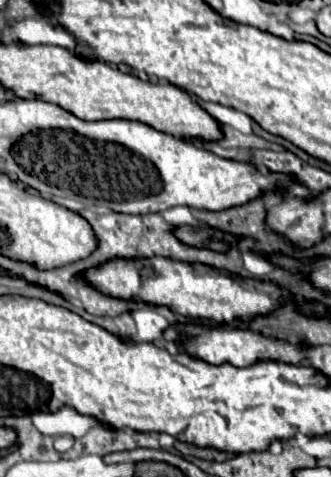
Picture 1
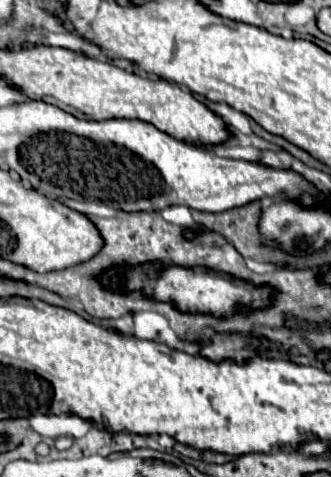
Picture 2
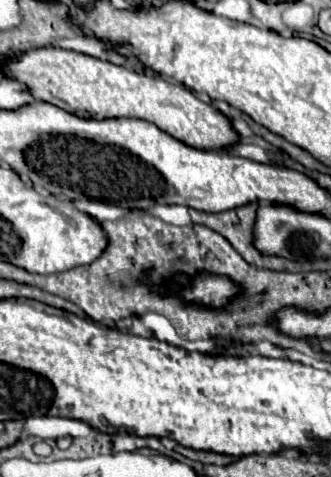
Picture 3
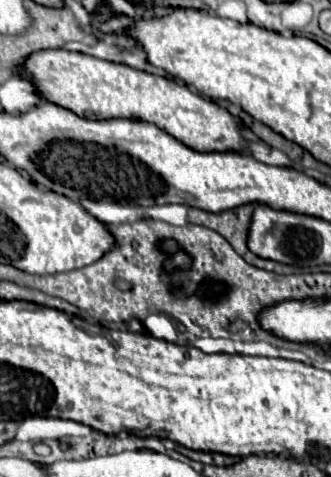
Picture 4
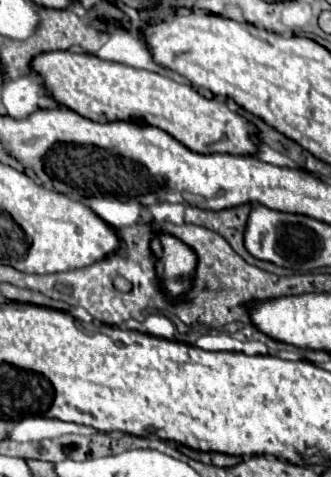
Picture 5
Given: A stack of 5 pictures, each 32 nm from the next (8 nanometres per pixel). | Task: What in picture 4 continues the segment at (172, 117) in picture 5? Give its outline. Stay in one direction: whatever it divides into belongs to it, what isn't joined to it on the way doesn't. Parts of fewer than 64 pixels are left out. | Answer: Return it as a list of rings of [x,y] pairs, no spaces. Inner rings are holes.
[[[48,48],[40,52],[32,52],[24,60],[24,64],[16,66],[16,74],[24,80],[28,80],[34,88],[36,94],[56,106],[62,106],[70,112],[76,112],[80,118],[88,120],[108,120],[108,118],[134,118],[134,120],[144,120],[150,124],[156,124],[160,130],[168,132],[182,144],[198,150],[198,152],[238,152],[246,140],[240,132],[240,120],[234,118],[228,110],[216,106],[210,100],[200,98],[196,92],[192,92],[188,86],[174,82],[170,78],[158,76],[158,74],[148,74],[136,68],[130,68],[126,64],[114,64],[106,62],[88,54],[80,52],[70,52],[64,48]]]

